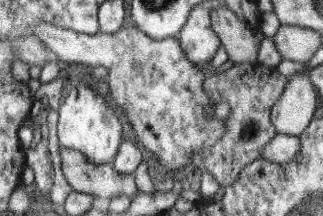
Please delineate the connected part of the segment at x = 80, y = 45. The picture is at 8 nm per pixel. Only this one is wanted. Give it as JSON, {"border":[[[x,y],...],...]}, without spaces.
{"border":[[[44,22],[33,25],[31,36],[43,43],[65,66],[82,64],[108,70],[112,103],[124,111],[138,141],[157,156],[159,165],[168,174],[176,174],[181,167],[189,165],[193,154],[214,146],[226,133],[223,120],[204,115],[204,110],[214,105],[203,86],[206,75],[184,55],[177,37],[152,39],[132,25],[122,27],[114,34],[98,32],[90,36]]]}

